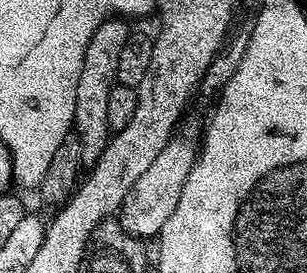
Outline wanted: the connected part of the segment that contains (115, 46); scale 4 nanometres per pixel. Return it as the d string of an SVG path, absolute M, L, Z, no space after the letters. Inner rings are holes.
M110 17L95 29L95 37L91 37L91 45L87 45L87 53L83 57L83 73L79 73L79 89L75 89L75 109L73 110L73 127L75 136L82 145L82 161L85 165L96 163L111 138L107 121L107 97L111 89L118 86L119 56L131 37L131 31L124 18Z

